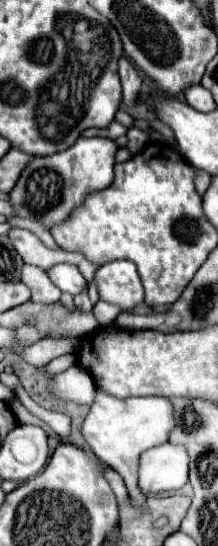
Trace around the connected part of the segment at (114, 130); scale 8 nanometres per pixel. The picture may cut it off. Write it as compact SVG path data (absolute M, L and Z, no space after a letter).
M114 121L106 129L86 129L86 137L108 137L108 139L118 139L120 135L126 135L126 127L122 127L118 121Z

